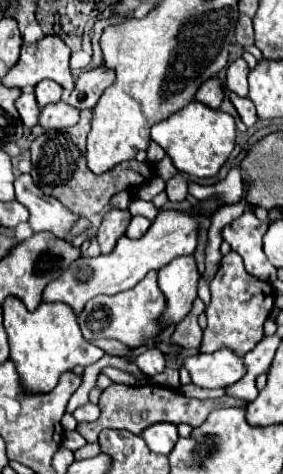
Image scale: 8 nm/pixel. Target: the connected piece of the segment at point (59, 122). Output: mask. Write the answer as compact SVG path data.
M58 101L54 105L46 105L40 113L40 125L44 129L66 129L74 123L78 123L80 109L70 109L66 101Z

